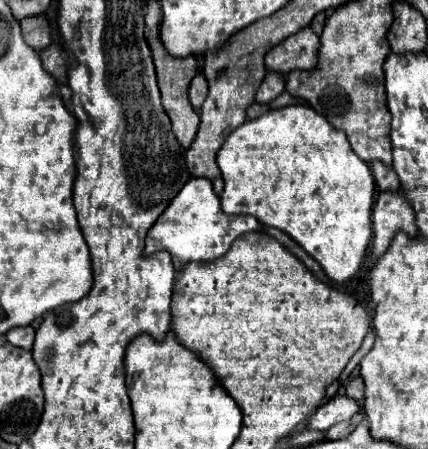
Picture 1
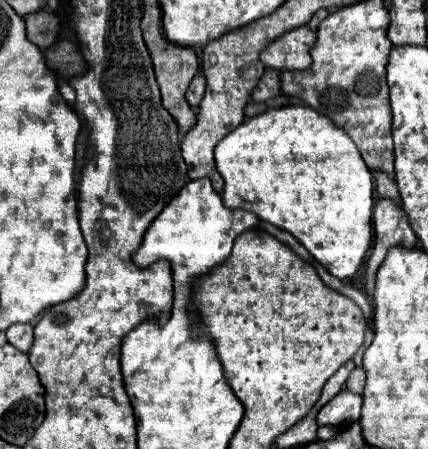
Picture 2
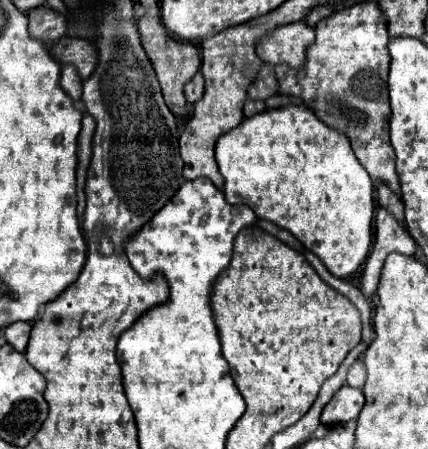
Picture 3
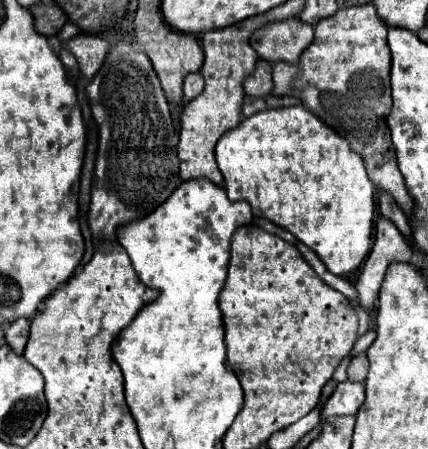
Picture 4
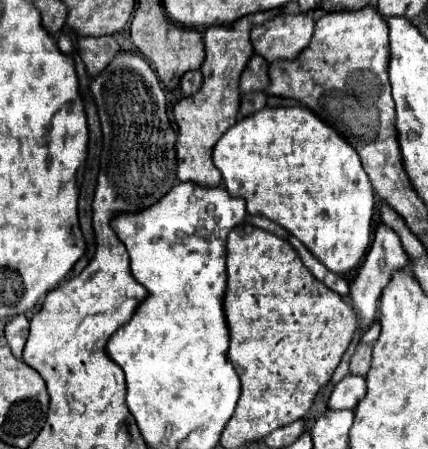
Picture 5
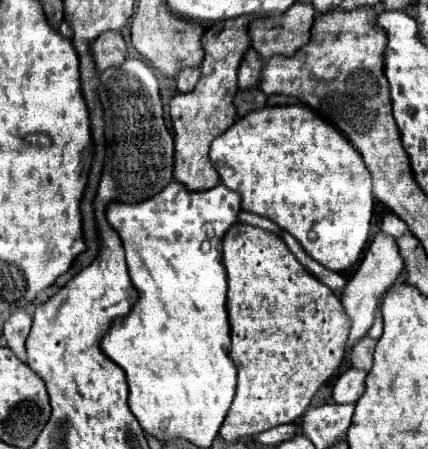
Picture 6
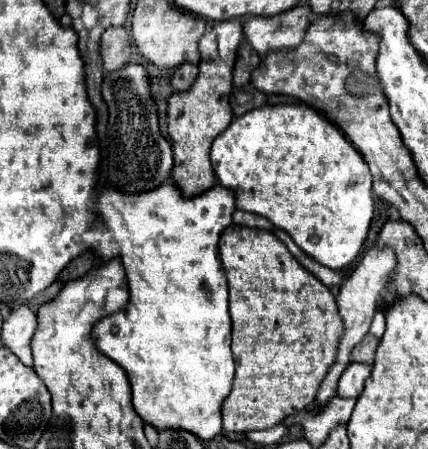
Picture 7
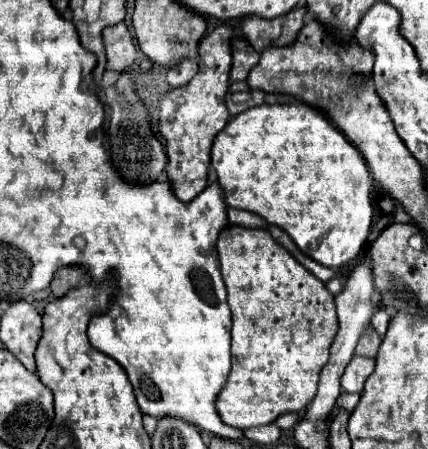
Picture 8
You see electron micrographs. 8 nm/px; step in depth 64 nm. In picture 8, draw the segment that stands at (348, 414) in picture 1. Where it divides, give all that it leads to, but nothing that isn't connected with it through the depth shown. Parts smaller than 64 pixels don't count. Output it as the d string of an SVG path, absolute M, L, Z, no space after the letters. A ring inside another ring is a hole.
M354 356L342 374L342 390L344 392L362 392L366 378L374 370L374 358Z

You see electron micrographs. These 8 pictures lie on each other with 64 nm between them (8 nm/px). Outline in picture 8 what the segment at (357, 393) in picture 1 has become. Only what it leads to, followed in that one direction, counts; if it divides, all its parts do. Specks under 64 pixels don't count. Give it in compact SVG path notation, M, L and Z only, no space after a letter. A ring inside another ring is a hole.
M372 324L364 330L364 334L360 336L358 340L358 346L356 346L356 354L358 356L368 356L368 358L374 358L376 352L378 352L378 346L380 346L382 338L376 334L376 330L372 328Z

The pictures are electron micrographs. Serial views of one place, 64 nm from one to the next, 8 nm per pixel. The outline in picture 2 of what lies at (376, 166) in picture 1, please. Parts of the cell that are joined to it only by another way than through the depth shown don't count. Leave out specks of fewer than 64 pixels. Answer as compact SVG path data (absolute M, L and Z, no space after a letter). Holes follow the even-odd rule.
M376 172L374 180L376 180L376 192L378 192L378 196L380 196L380 198L388 198L388 200L392 200L394 204L400 206L400 194L398 194L396 182L394 182L390 176L382 174L382 172Z

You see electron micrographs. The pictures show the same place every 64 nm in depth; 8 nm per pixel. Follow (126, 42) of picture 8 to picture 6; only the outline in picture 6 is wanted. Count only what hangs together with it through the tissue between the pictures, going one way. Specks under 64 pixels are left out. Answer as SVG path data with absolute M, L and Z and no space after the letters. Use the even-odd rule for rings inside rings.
M104 32L92 44L92 54L100 72L112 66L120 66L128 56L126 40L120 32Z

